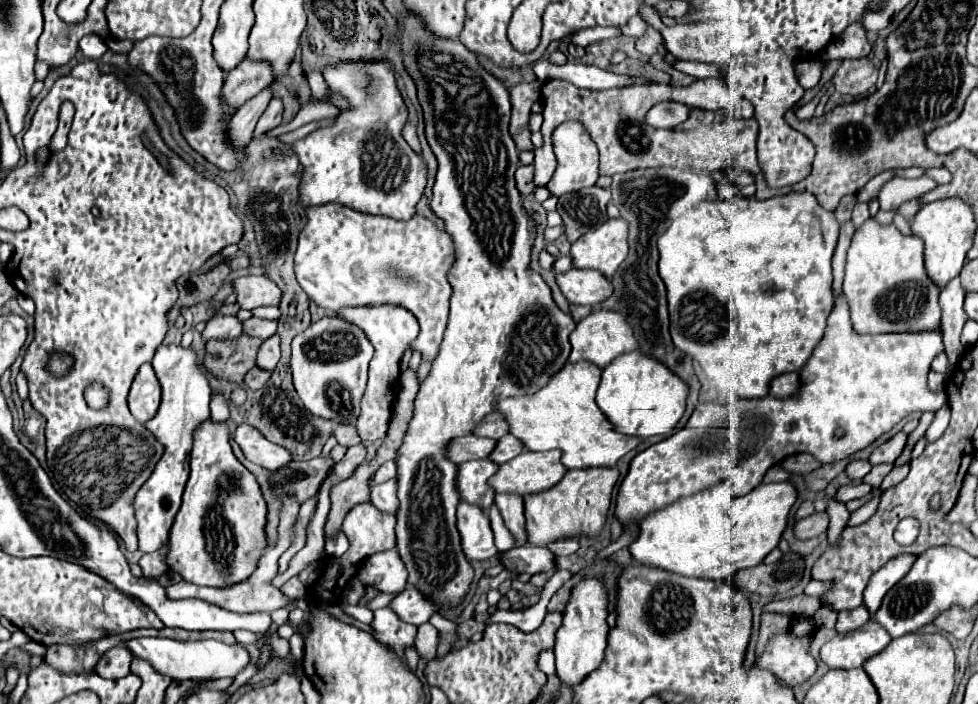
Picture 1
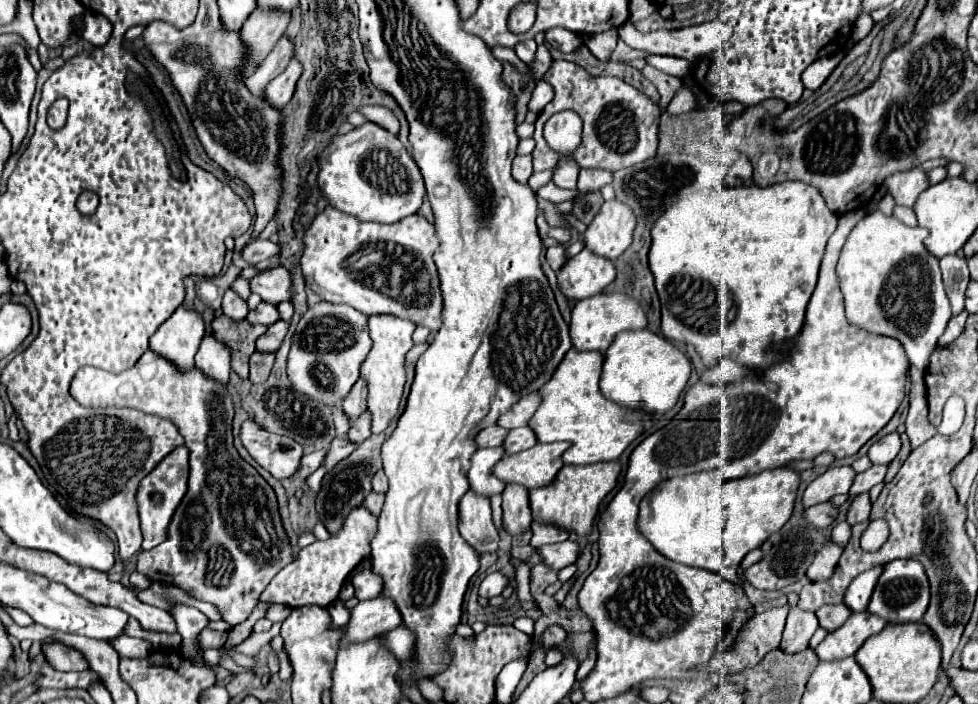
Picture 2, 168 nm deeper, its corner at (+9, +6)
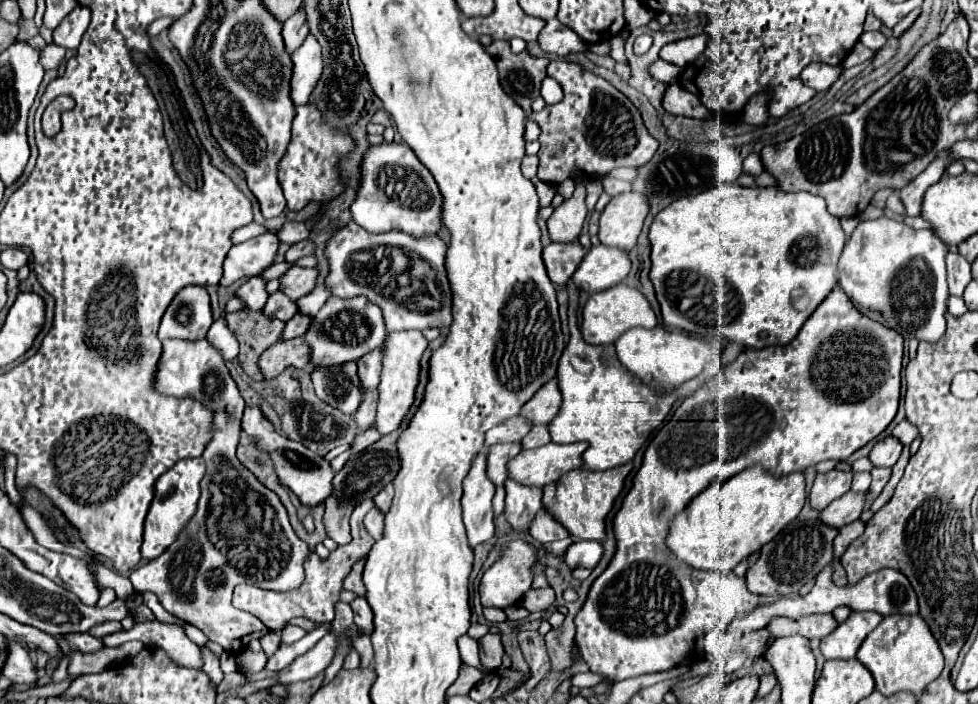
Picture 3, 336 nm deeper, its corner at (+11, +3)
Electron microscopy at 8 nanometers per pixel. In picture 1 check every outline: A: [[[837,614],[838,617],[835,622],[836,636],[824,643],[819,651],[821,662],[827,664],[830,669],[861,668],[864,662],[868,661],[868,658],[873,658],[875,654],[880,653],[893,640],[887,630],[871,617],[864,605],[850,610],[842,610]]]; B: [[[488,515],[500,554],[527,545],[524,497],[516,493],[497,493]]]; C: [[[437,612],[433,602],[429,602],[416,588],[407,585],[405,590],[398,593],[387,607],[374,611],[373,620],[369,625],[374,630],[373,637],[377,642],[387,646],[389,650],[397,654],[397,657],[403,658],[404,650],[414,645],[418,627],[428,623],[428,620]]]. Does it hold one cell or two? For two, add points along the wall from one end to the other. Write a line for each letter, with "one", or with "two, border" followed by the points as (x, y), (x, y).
A: two, border (872, 618), (853, 630), (837, 633)
B: two, border (496, 505), (503, 524), (511, 534), (515, 546)
C: two, border (387, 608), (401, 621), (417, 627)

